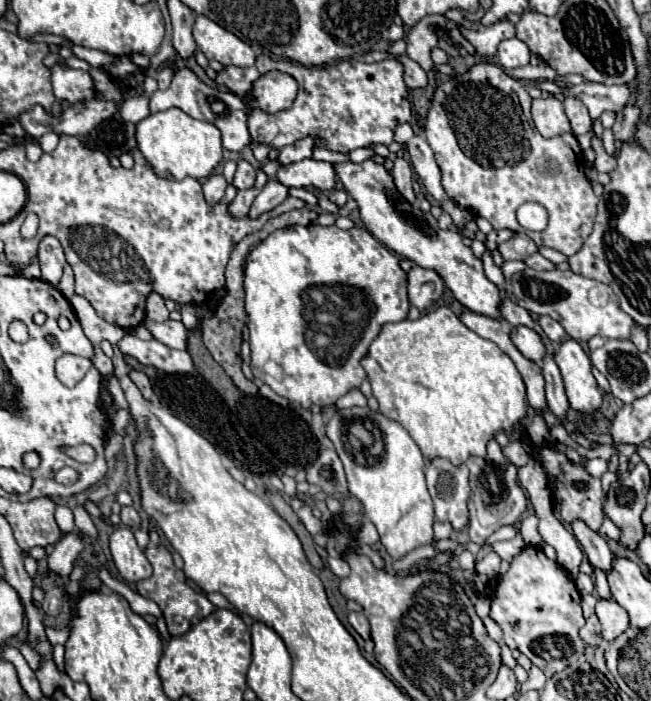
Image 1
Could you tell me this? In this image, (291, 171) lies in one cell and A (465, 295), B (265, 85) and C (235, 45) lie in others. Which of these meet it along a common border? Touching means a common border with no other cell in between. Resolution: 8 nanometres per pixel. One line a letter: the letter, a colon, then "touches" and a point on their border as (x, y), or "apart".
A: touches (333, 172)
B: apart
C: apart

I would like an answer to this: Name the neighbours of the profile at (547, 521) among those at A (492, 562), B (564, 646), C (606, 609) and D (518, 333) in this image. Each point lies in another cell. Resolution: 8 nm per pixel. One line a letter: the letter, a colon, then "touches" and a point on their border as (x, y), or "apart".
A: apart
B: touches (564, 569)
C: apart
D: apart

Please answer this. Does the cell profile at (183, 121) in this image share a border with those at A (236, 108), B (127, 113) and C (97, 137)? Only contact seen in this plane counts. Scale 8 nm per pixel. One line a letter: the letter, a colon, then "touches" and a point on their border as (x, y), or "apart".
A: touches (196, 119)
B: touches (143, 119)
C: touches (135, 137)

